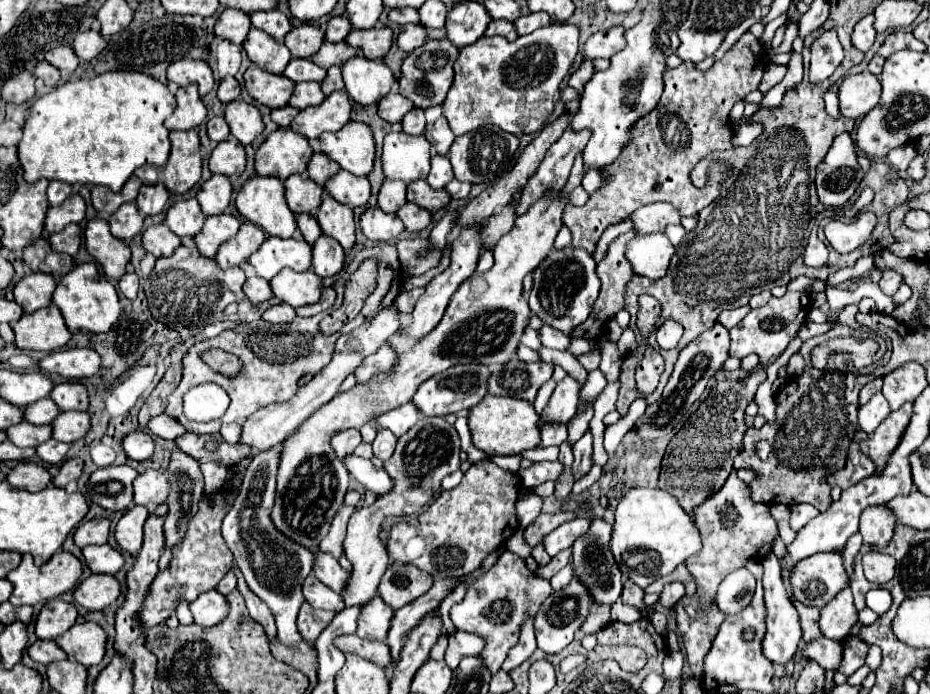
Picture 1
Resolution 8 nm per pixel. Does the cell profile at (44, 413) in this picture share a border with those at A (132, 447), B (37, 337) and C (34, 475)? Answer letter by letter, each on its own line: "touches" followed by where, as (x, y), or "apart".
A: apart
B: apart
C: apart

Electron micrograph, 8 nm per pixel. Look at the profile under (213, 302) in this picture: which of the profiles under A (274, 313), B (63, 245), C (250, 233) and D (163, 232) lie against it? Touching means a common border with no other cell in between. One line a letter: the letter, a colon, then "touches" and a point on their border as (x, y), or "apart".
A: apart
B: apart
C: touches (223, 267)
D: touches (169, 255)

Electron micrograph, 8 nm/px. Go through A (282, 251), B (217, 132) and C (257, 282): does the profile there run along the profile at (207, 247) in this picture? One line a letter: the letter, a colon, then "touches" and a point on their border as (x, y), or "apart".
A: apart
B: apart
C: apart

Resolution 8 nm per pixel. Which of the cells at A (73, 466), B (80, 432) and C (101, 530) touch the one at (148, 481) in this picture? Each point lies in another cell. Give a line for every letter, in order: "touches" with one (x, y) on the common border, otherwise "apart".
A: apart
B: apart
C: apart

